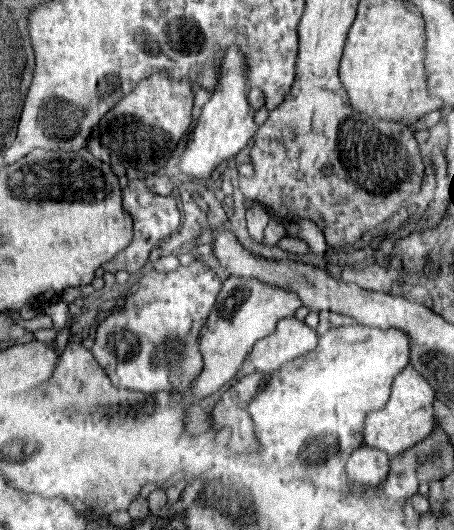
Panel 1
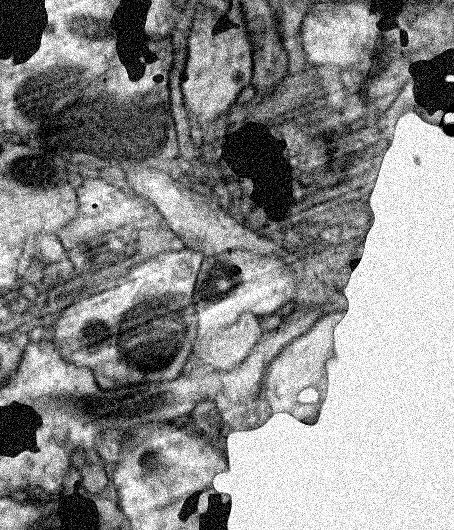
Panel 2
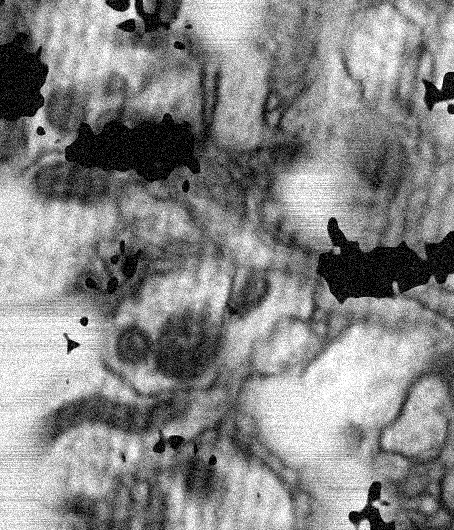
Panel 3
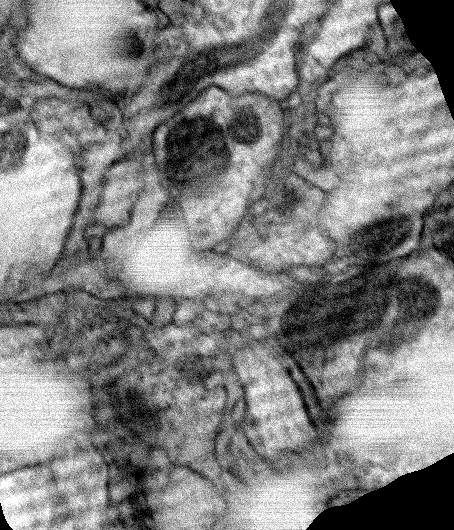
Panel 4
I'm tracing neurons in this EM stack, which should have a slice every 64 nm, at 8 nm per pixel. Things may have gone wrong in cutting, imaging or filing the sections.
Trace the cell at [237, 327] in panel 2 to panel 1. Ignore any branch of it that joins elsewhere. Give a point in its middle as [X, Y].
[292, 339]

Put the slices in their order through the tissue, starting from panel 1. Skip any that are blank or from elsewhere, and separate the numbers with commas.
1, 3, 4, 2

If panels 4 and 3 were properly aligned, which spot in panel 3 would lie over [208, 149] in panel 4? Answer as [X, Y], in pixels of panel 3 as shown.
[176, 341]

